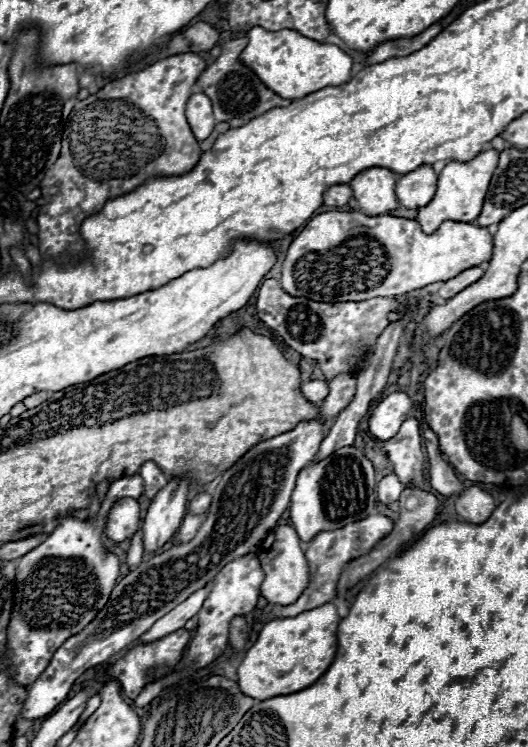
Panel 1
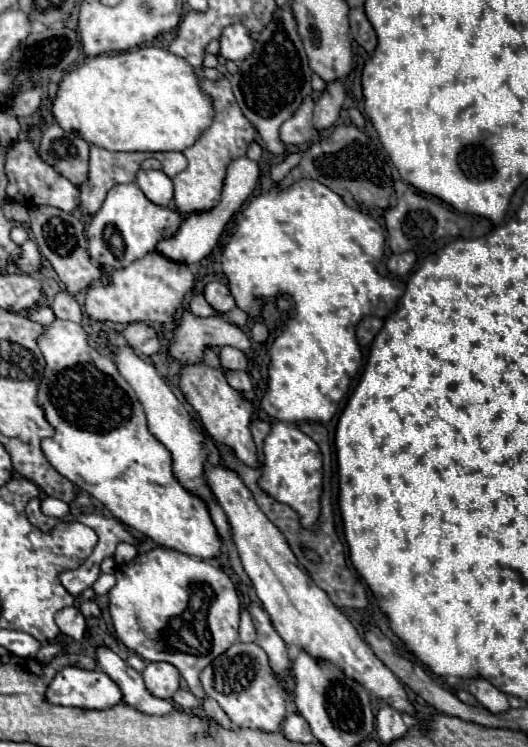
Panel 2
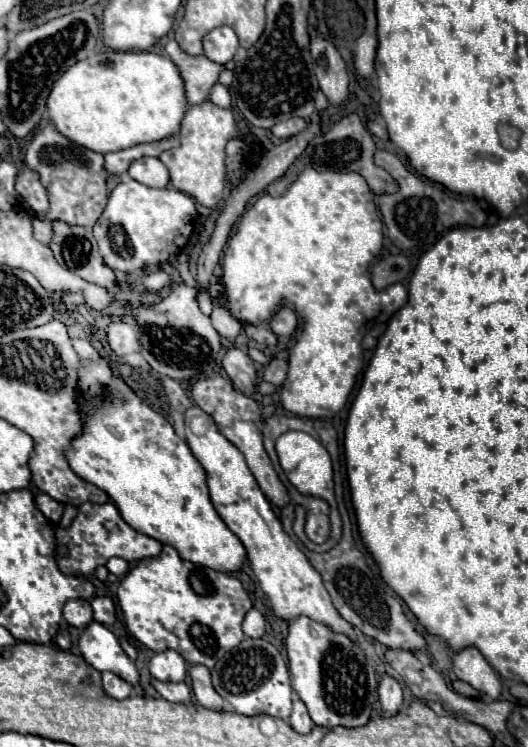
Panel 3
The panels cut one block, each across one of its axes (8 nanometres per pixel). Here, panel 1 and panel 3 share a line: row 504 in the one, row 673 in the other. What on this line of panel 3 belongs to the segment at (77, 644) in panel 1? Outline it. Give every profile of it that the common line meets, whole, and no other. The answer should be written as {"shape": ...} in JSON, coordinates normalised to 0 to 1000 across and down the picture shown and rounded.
{"shape":[[[462,854],[451,865],[428,873],[402,897],[402,918],[439,945],[447,956],[508,956],[519,961],[545,964],[553,953],[553,918],[545,894],[530,873],[496,854]]]}

